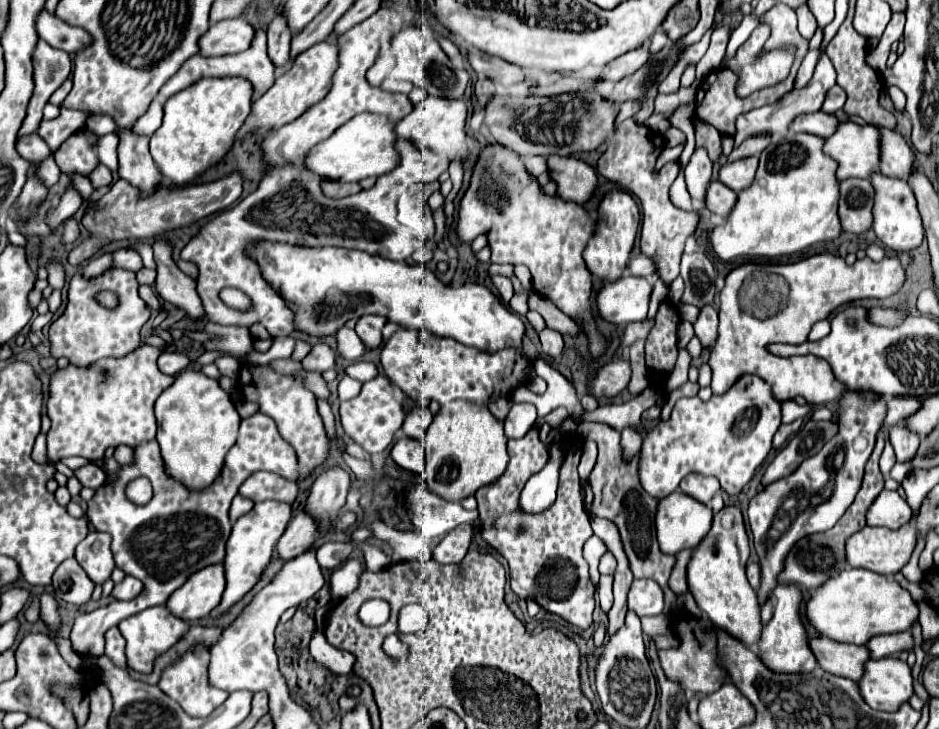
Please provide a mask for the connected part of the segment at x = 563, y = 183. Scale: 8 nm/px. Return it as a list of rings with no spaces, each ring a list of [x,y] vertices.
[[[546,157],[550,179],[556,183],[556,195],[584,203],[596,189],[596,171],[576,157]]]

